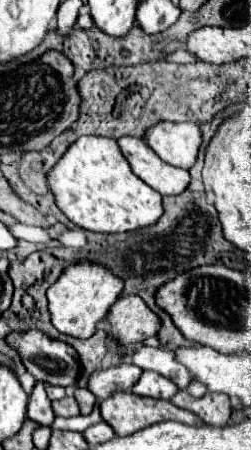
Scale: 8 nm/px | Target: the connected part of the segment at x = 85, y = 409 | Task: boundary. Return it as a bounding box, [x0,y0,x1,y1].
[74,389,96,415]

